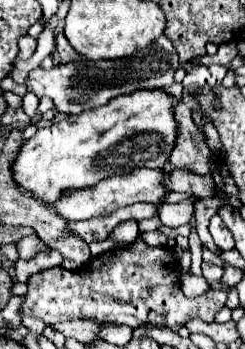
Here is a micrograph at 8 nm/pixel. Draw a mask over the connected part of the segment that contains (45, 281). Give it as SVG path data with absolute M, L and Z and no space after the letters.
M140 237L130 243L128 247L112 249L100 257L94 257L90 263L90 271L78 271L76 281L66 281L66 271L62 267L52 267L42 273L36 273L28 279L28 295L22 303L24 315L40 317L44 323L58 323L62 319L80 319L80 317L94 317L98 323L124 323L132 329L142 325L156 325L156 327L170 327L178 331L188 319L202 319L206 323L214 321L214 315L224 307L226 291L206 291L200 297L186 297L180 285L180 263L174 249L168 247L152 247L144 243Z

